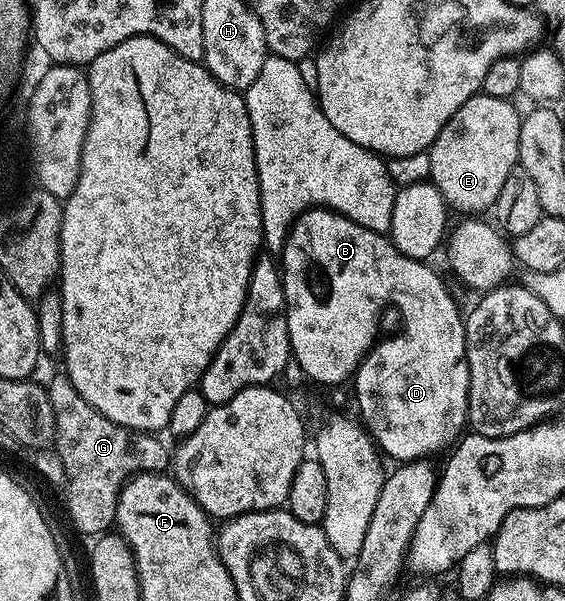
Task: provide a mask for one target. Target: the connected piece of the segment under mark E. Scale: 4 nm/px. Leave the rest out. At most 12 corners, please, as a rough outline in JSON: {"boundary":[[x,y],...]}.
{"boundary":[[477,93],[428,148],[447,206],[491,208],[520,161],[512,99]]}

